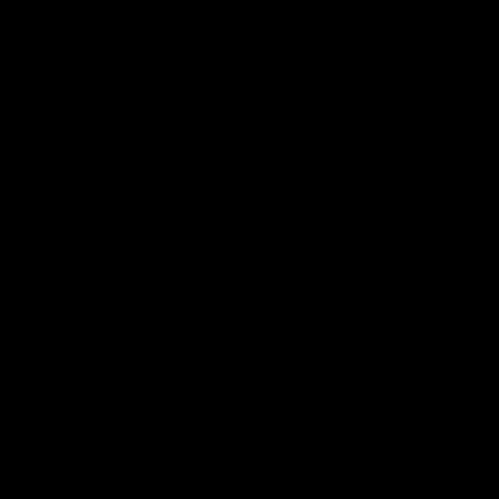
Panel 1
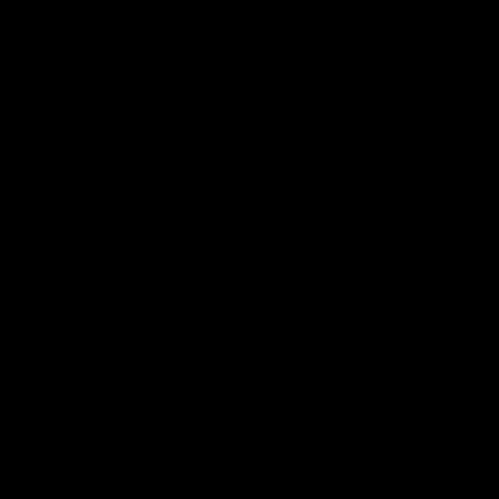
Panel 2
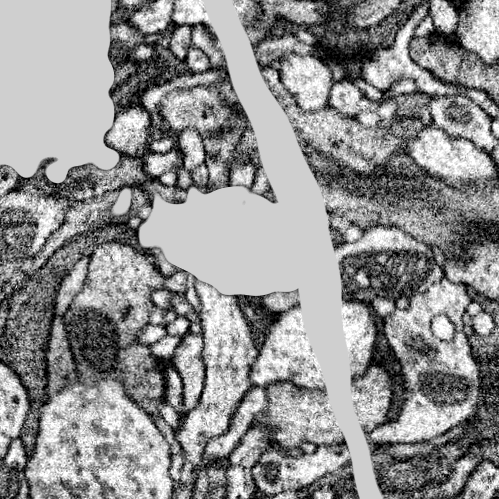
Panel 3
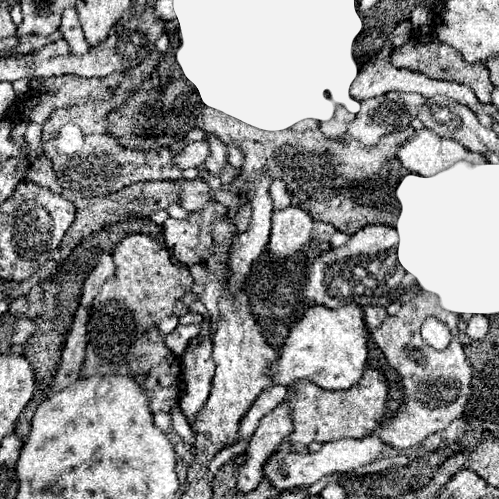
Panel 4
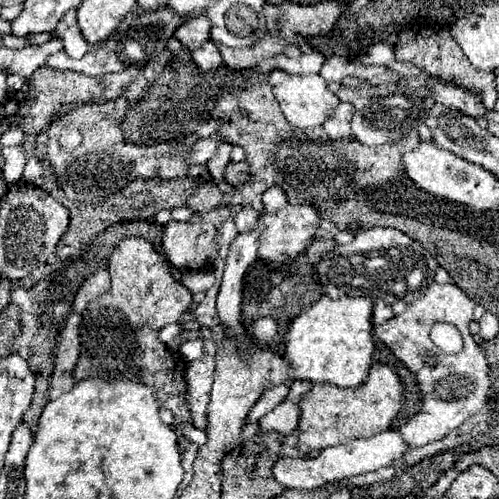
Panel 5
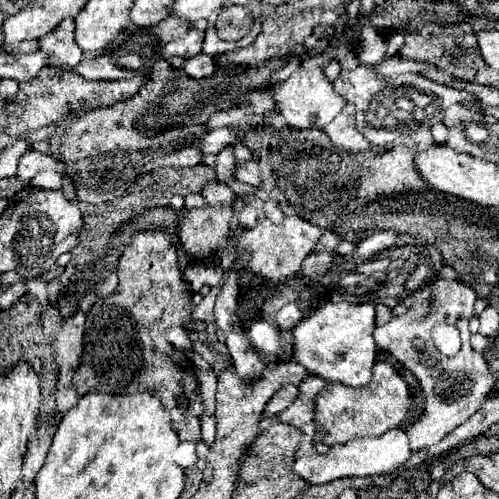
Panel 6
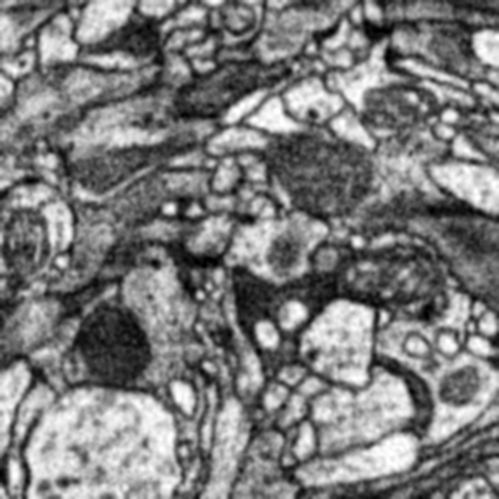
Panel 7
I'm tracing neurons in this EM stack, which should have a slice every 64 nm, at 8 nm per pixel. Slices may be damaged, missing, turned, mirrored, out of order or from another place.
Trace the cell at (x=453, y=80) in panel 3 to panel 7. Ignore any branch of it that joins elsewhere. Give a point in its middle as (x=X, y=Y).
(x=445, y=45)

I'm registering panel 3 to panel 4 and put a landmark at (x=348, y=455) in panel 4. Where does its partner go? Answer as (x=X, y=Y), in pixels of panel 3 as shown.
(x=340, y=460)

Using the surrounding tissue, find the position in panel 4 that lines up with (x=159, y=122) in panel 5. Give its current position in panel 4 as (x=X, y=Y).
(x=158, y=122)

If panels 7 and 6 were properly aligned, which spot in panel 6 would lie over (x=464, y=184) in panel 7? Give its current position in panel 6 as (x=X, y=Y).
(x=461, y=180)

